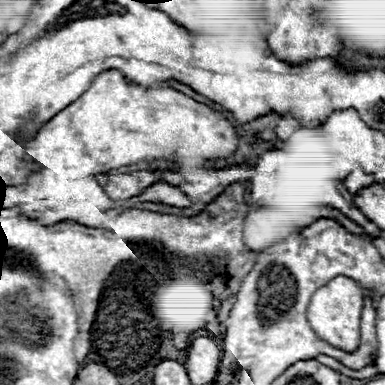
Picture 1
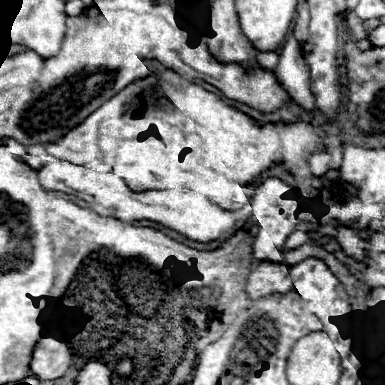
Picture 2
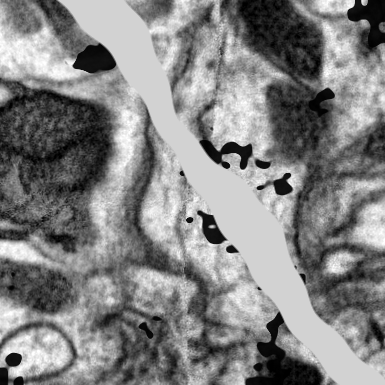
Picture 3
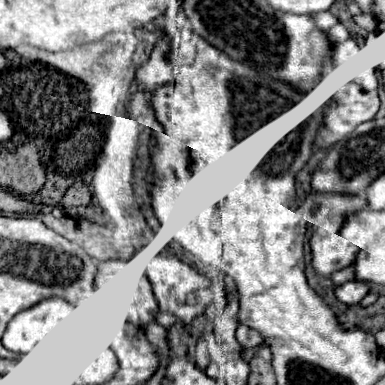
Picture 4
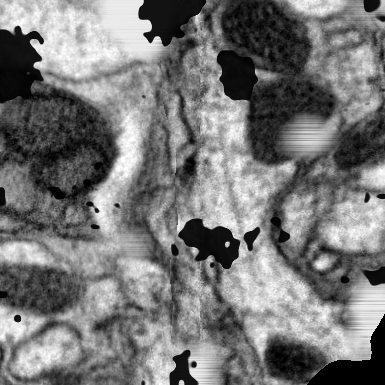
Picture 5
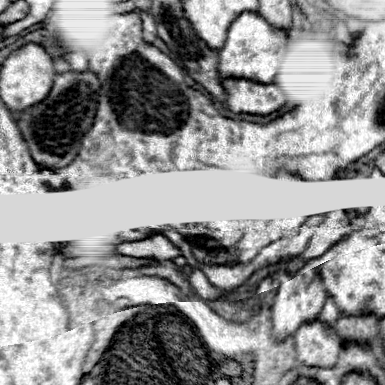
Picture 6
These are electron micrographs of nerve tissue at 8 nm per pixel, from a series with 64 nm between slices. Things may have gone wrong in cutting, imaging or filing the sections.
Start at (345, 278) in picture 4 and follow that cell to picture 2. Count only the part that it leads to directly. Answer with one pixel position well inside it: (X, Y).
(269, 61)

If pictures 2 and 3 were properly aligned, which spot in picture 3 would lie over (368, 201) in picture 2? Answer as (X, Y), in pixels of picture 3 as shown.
(203, 381)

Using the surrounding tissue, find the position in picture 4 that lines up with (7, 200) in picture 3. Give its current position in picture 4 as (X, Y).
(25, 182)

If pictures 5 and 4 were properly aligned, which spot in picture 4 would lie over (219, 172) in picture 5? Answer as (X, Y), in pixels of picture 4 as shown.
(242, 199)

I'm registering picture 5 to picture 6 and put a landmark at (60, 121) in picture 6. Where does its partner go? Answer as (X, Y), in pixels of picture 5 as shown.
(259, 33)

